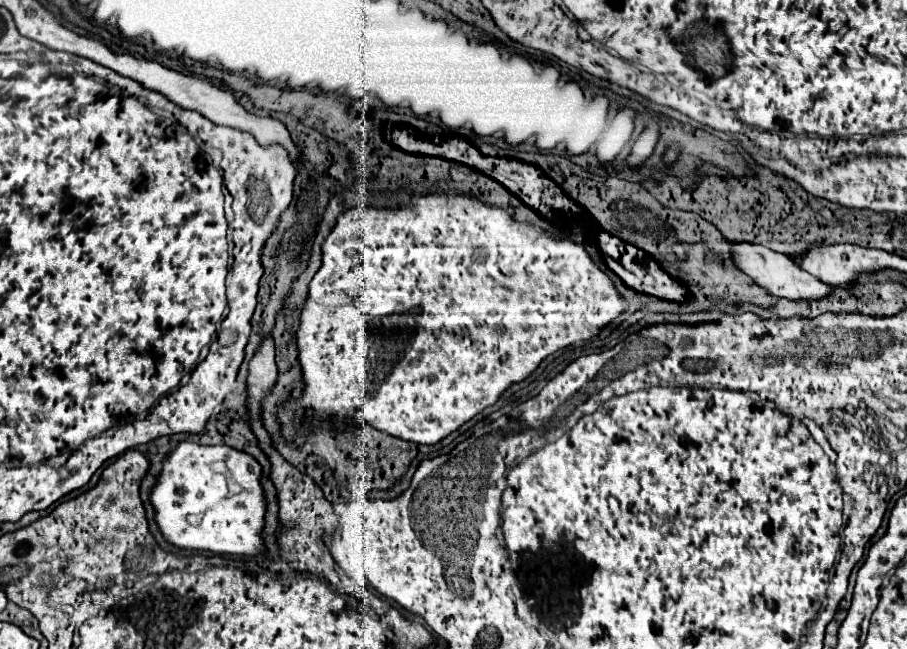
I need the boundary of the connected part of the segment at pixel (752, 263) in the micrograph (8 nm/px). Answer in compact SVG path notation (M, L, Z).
M730 245L730 247L734 251L732 257L734 257L736 267L742 269L742 273L750 275L760 287L768 289L774 297L782 297L788 301L820 301L820 299L826 299L834 293L832 285L806 273L786 255L780 255L780 253L766 249L762 245Z

